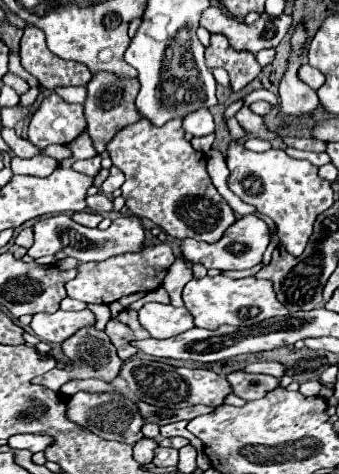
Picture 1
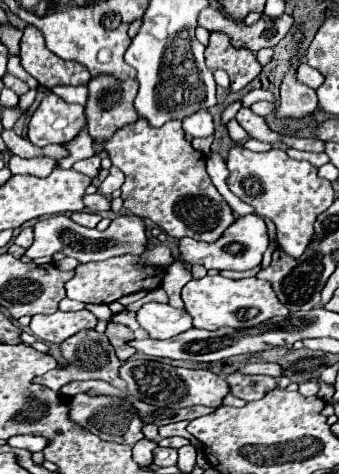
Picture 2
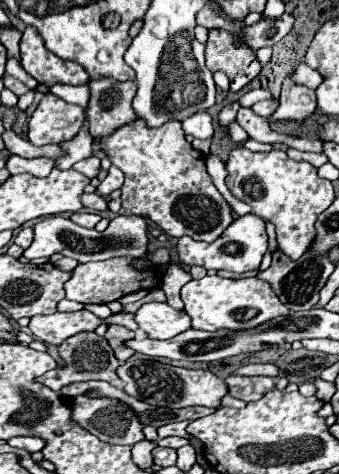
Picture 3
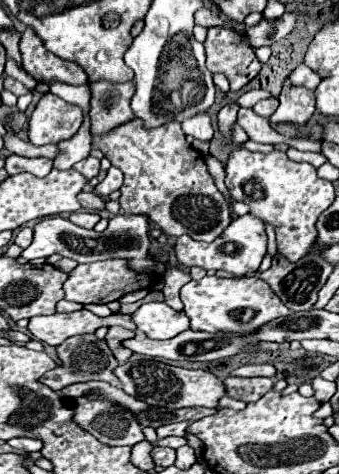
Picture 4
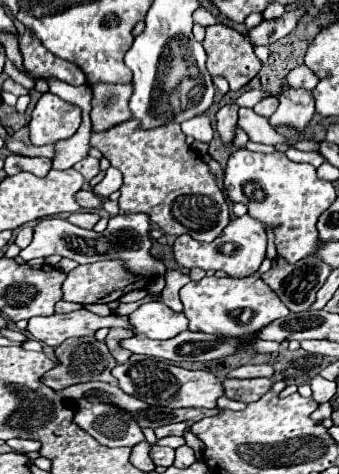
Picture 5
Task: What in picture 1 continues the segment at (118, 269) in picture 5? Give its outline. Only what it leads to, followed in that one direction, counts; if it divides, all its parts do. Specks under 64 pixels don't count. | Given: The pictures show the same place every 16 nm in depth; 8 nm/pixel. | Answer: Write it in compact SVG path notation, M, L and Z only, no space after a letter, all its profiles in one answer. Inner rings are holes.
M158 244L152 248L146 246L140 254L124 254L124 256L108 258L104 262L78 264L76 278L66 282L66 292L68 292L68 298L74 298L74 300L92 302L92 304L110 304L134 292L156 290L166 276L166 268L172 262L174 262L172 248L166 244Z

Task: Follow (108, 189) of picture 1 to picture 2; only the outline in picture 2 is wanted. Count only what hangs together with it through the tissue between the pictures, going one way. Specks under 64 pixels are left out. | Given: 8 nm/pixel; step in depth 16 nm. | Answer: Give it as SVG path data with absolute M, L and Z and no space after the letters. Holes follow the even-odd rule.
M116 166L110 168L110 174L106 176L106 180L98 186L98 194L102 196L110 196L114 190L118 190L124 184L124 174L122 170L118 170Z

